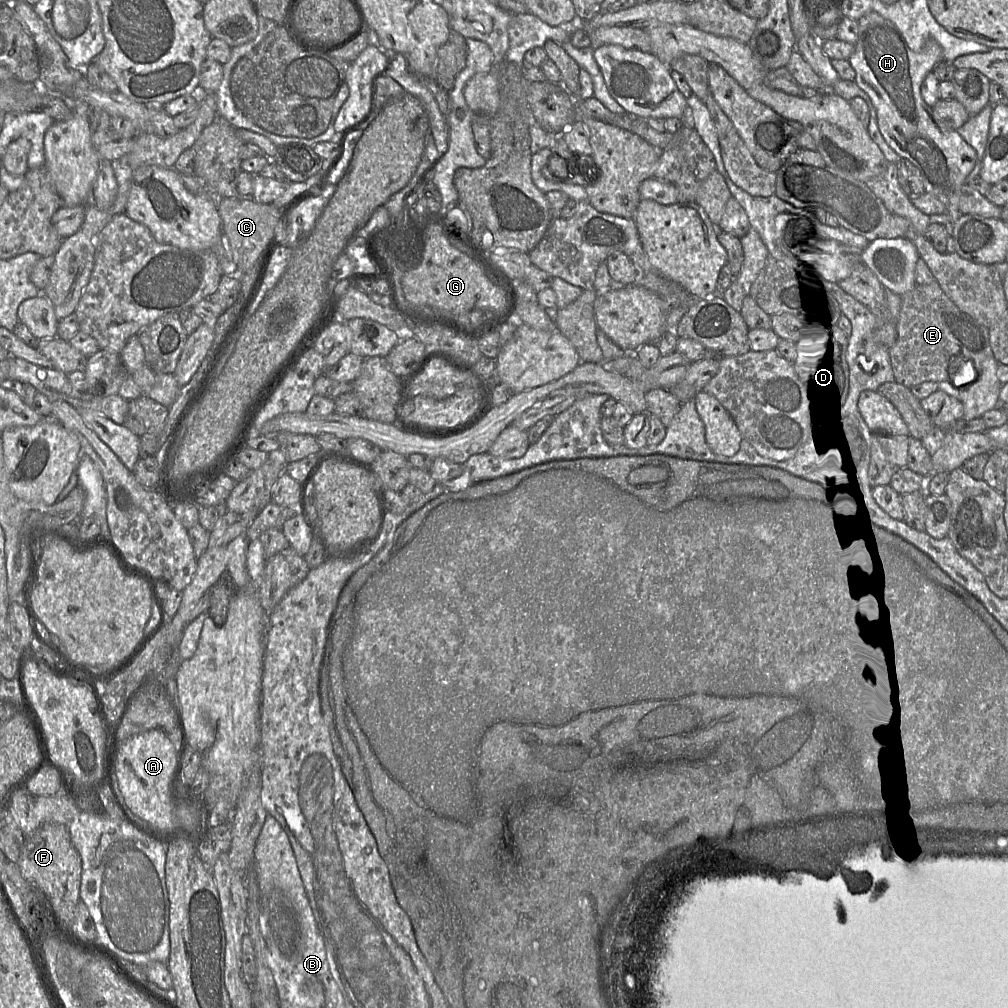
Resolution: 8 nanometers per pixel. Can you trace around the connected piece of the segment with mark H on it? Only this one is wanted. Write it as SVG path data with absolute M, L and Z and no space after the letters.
M871 10L870 12L868 12L858 20L858 40L855 43L854 52L849 57L848 60L856 72L856 77L854 81L871 98L871 101L877 112L878 126L885 141L887 142L889 147L891 147L899 156L901 156L903 159L909 160L912 164L914 164L918 168L918 170L922 175L925 192L930 193L935 197L937 197L939 200L941 200L946 205L947 212L952 216L952 220L954 221L954 219L960 215L958 209L958 203L959 203L961 188L965 184L967 176L975 167L978 159L975 149L971 147L956 130L942 130L937 125L937 123L933 119L932 107L930 107L925 103L921 95L921 85L923 83L925 76L929 72L933 71L934 67L939 62L943 61L943 50L941 45L935 39L928 38L925 41L925 44L920 51L913 51L907 46L903 36L901 35L901 33L899 32L899 30L897 29L897 27L893 22L884 18L874 10Z

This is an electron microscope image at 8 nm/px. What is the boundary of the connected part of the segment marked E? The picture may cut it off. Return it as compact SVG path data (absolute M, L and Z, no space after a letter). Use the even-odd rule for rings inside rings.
M935 280L929 284L916 284L901 295L899 316L895 322L897 337L889 348L894 379L911 388L924 381L949 381L956 388L969 386L976 381L981 364L993 355L989 342L989 328L962 312L943 292Z

